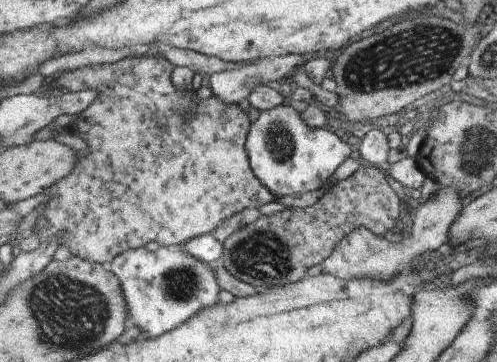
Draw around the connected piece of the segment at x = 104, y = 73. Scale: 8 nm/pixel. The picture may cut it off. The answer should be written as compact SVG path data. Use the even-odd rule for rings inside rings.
M159 53L159 55L133 55L133 57L125 57L119 63L107 63L107 65L99 65L99 67L95 64L89 64L88 66L81 66L72 70L66 69L61 72L59 77L56 77L55 87L61 87L62 90L81 92L82 90L103 89L103 95L99 93L99 97L85 111L77 115L72 126L75 131L71 130L72 133L83 137L87 141L87 145L89 145L89 149L93 149L93 153L88 153L87 155L79 153L77 167L73 169L69 177L64 177L57 184L51 186L48 200L38 206L40 216L37 218L36 226L33 228L43 242L47 241L47 239L53 239L53 237L59 239L60 236L60 245L64 245L73 256L81 256L82 258L109 266L112 260L119 254L125 253L130 249L144 248L151 241L157 242L160 246L173 244L183 246L195 237L211 234L211 231L215 231L215 227L221 225L225 219L233 217L235 213L243 211L245 207L247 209L249 207L257 208L275 201L276 195L266 185L263 185L263 182L257 177L250 164L250 155L246 150L246 143L250 135L252 123L249 121L249 117L247 117L247 112L243 111L238 104L229 105L219 96L213 95L210 98L199 100L193 89L185 91L175 87L175 83L171 81L171 75L173 75L175 66L174 63L167 59L165 53ZM189 179L193 179L193 185L195 185L193 189L197 191L191 199L189 199Z

